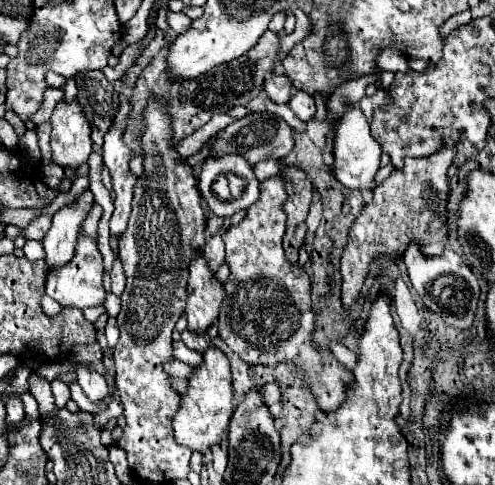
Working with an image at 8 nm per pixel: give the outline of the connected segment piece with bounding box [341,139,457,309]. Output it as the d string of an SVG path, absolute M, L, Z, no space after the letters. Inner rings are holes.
M445 141L441 151L425 157L425 159L405 159L401 169L393 169L393 173L373 191L371 203L367 203L359 217L353 221L349 229L349 239L345 251L341 255L341 277L343 277L343 295L341 301L349 309L355 303L369 263L377 255L401 257L407 245L417 239L423 245L425 255L441 255L443 241L447 239L447 195L449 195L449 177L447 169L453 163L455 147Z

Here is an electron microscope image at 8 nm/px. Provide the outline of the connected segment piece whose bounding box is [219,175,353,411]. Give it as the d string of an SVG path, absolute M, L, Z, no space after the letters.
M281 175L265 179L259 189L259 201L247 209L245 219L223 235L231 275L225 281L227 295L221 303L219 335L229 349L249 365L273 367L277 363L291 363L317 405L323 411L337 409L341 401L345 401L345 389L353 375L329 349L321 349L313 339L315 313L311 309L311 277L305 273L305 267L285 259L281 245L287 221L281 209L287 199Z

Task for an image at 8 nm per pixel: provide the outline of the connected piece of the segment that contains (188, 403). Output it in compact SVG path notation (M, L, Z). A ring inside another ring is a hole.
M209 345L203 351L203 363L193 367L187 379L187 391L181 393L179 409L171 419L177 443L191 451L201 451L201 453L211 451L211 447L225 437L223 433L229 427L229 417L233 411L231 401L233 401L233 387L231 387L229 361L221 349L217 349L215 345Z

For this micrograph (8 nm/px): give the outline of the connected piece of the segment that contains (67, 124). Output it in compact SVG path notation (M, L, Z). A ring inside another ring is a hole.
M61 99L51 115L51 155L53 163L77 169L93 151L91 127L77 99Z

